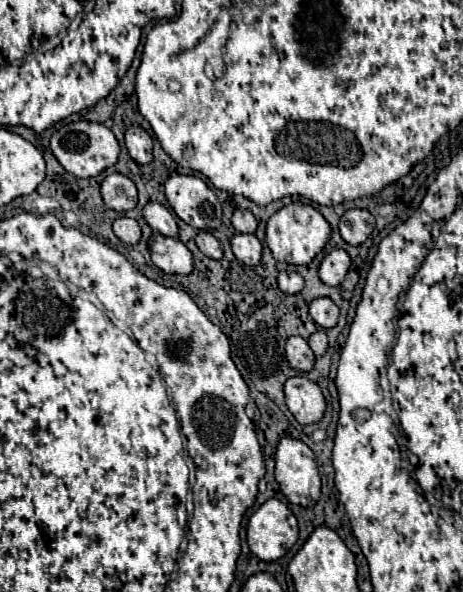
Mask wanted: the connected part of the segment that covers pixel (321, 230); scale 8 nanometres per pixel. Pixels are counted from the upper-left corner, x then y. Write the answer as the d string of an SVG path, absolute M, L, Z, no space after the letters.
M291 203L269 217L265 237L267 237L267 247L271 249L271 253L277 261L289 263L289 265L307 265L327 245L327 241L331 237L331 225L311 205L307 205L305 215L301 215L301 213L295 215L295 205Z

